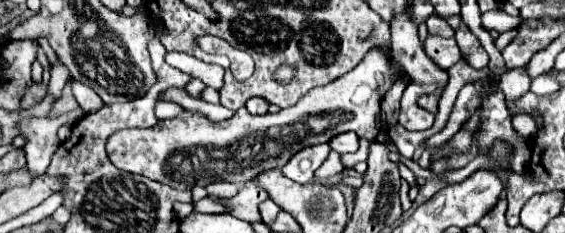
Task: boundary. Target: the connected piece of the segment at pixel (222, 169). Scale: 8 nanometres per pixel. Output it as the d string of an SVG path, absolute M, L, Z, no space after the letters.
M374 47L352 71L328 85L310 89L296 105L278 113L250 115L246 107L240 107L230 119L212 123L198 113L186 111L186 115L160 121L150 129L120 129L108 139L106 151L122 171L150 177L180 191L196 185L206 187L214 181L246 183L260 171L284 167L302 147L326 143L338 133L354 131L359 138L375 139L380 132L380 102L394 79L394 59L386 49Z

